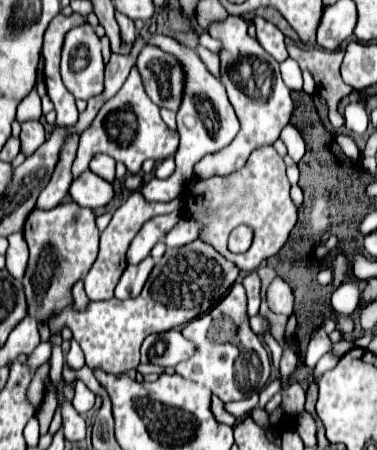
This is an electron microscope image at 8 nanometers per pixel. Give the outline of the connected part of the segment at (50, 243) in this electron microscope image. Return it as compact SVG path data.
M61 203L55 209L33 209L24 225L24 237L29 245L29 267L23 285L29 303L29 315L45 321L53 311L61 311L71 299L71 287L93 265L97 257L99 231L95 227L95 213L77 203Z

